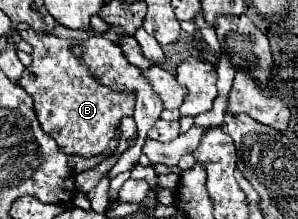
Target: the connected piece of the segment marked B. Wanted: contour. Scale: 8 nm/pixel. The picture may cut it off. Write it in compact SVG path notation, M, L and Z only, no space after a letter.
M22 30L20 36L32 46L32 64L24 70L18 86L34 98L34 112L42 130L56 140L62 152L68 156L112 156L116 152L116 130L124 116L134 114L134 96L130 92L118 92L98 84L90 76L80 56L70 52L70 40L56 38L34 30Z

